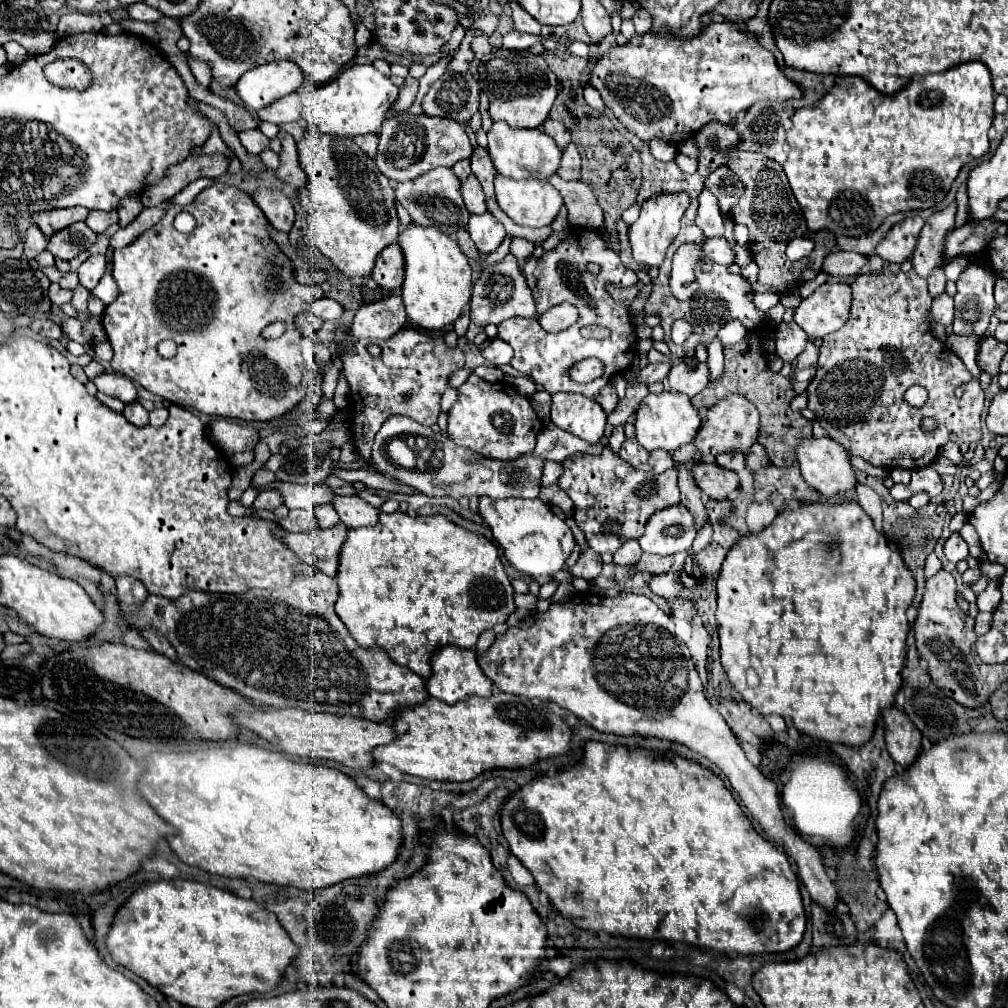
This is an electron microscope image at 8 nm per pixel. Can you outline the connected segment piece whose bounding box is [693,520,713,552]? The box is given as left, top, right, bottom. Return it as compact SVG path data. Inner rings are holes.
M705 520L705 528L701 528L701 532L697 534L697 538L695 538L695 542L693 542L693 550L699 552L701 548L705 548L705 546L709 544L709 540L711 540L711 534L713 534L713 530L711 530L711 522Z

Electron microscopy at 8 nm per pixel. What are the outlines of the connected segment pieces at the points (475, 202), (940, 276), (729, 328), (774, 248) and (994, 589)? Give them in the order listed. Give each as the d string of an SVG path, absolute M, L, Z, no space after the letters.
M471 174L463 184L461 184L461 194L465 200L465 206L471 214L485 214L487 212L487 204L485 204L485 194L481 190L479 180Z
M935 268L935 270L929 274L927 282L929 282L929 292L931 292L931 296L939 296L939 294L945 290L945 282L947 282L947 278L945 278L945 274L943 274L943 268Z
M731 320L729 324L725 324L725 328L721 328L721 332L717 334L717 338L723 342L723 344L735 344L739 340L745 338L745 326L737 320Z
M735 150L733 156L729 156L729 168L745 184L745 192L739 198L737 206L731 210L731 218L735 224L745 224L749 228L749 244L747 246L749 246L753 260L759 266L757 282L763 286L775 288L777 294L783 294L789 288L801 286L807 280L815 278L817 272L821 270L823 258L833 252L837 242L835 242L833 234L831 234L831 238L815 238L813 254L809 254L797 262L793 262L785 256L785 246L789 240L793 240L797 236L811 238L813 232L807 228L807 222L805 222L803 212L791 192L791 186L785 178L783 168L775 160L771 160L763 154L743 152L743 150Z
M989 580L987 588L977 596L976 604L981 612L993 612L1000 601L999 582L997 580Z

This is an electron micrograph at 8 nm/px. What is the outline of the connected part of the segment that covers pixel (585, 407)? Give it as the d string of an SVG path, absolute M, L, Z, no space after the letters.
M557 392L551 396L551 420L561 430L579 436L591 444L597 444L605 434L605 412L587 396Z

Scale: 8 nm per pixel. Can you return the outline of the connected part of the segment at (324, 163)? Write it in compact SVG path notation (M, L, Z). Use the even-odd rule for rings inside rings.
M305 132L305 140L297 144L299 148L299 162L307 172L307 186L311 202L307 206L307 238L333 262L349 278L367 278L373 270L377 254L393 244L399 234L399 218L395 212L395 196L389 180L381 176L375 162L353 144L351 138L329 136L321 132Z

